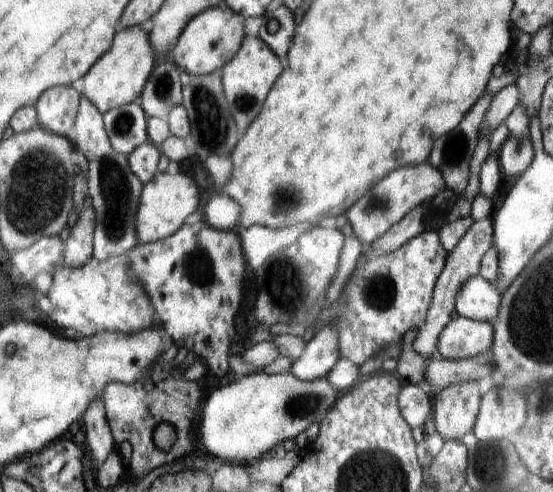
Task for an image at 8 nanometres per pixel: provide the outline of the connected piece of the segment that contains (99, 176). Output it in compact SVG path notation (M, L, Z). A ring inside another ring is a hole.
M81 100L73 136L78 149L83 151L88 161L87 187L96 211L92 258L105 261L111 256L123 256L139 241L136 236L136 224L137 211L143 196L143 182L133 173L128 156L113 149L108 132L104 128L104 114L92 101Z

